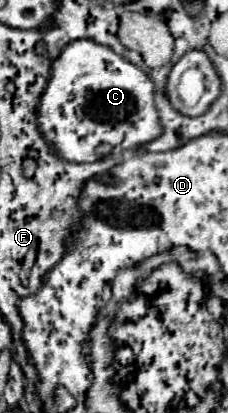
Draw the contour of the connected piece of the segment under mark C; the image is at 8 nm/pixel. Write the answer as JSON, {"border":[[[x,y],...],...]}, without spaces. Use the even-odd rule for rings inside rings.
{"border":[[[75,40],[67,44],[51,62],[51,76],[37,106],[37,128],[51,150],[67,162],[95,162],[103,156],[117,156],[123,148],[135,148],[161,134],[149,76],[111,48],[93,40]]]}

